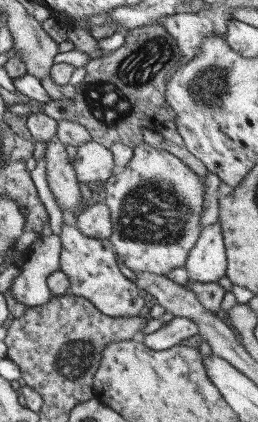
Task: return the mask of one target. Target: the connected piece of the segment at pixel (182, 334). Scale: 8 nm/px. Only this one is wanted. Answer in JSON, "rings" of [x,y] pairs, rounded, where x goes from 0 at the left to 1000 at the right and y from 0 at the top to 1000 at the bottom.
{"rings":[[[671,751],[601,789],[543,799],[547,813],[578,827],[632,832],[698,813],[736,813],[760,803],[764,773],[721,751]]]}

